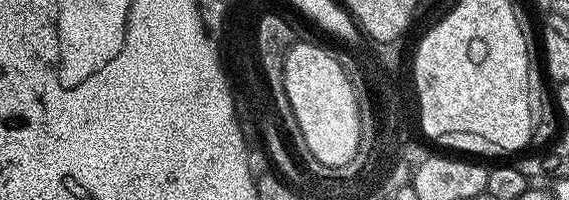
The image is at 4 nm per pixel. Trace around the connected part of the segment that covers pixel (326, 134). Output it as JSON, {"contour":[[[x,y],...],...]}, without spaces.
{"contour":[[[294,42],[286,51],[283,62],[283,84],[286,87],[288,102],[291,112],[299,124],[300,134],[308,144],[308,150],[316,156],[316,161],[328,167],[342,167],[348,163],[351,156],[356,154],[356,114],[354,107],[357,105],[356,94],[350,81],[347,69],[342,69],[342,64],[326,48],[318,44],[299,44]]]}

